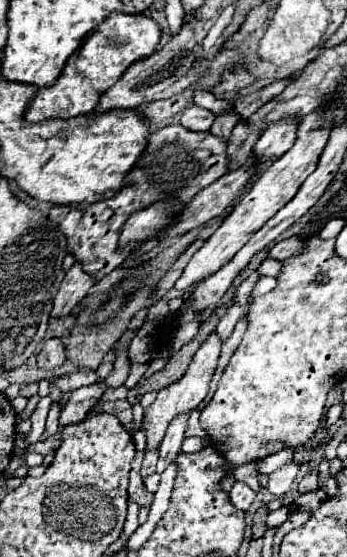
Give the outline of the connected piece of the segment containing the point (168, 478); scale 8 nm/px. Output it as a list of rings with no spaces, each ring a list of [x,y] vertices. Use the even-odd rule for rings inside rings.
[[[173,461],[173,463],[161,473],[161,483],[159,483],[157,493],[155,493],[155,499],[153,499],[153,505],[151,505],[151,511],[149,511],[147,521],[151,521],[151,523],[159,523],[159,519],[161,519],[163,513],[167,511],[169,497],[171,497],[171,489],[173,489],[175,471],[177,471],[177,463]]]

